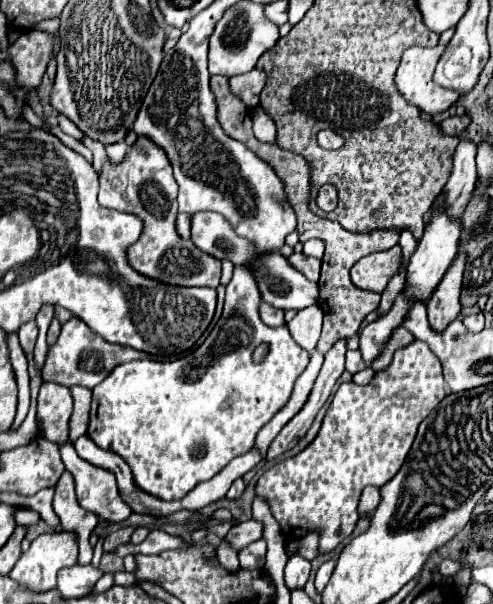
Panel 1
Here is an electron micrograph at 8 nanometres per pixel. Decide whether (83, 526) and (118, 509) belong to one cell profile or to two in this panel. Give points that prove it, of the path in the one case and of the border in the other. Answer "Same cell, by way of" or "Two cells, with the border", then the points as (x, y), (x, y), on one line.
Two cells, with the border (66, 471), (70, 472), (73, 476), (80, 506), (90, 512), (94, 512), (100, 520)

